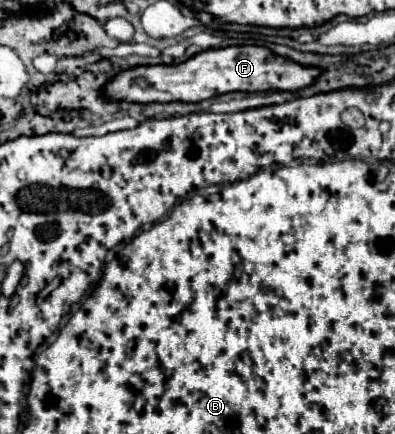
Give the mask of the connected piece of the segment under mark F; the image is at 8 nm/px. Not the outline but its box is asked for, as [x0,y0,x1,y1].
[105,45,319,103]

